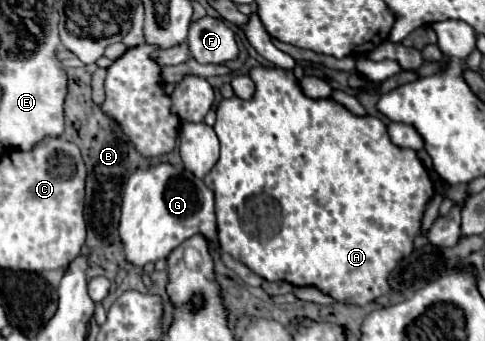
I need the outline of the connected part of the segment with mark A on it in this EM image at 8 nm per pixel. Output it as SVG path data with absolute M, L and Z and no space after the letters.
M253 67L249 77L255 81L255 95L251 101L247 99L223 99L217 105L217 121L215 133L221 141L221 157L209 175L203 179L205 185L215 195L215 216L217 224L217 239L223 253L229 253L235 261L249 267L255 275L265 281L287 281L295 287L317 287L321 293L331 295L337 303L353 303L353 305L367 305L373 299L385 295L389 291L387 277L395 269L395 265L413 251L413 239L421 231L423 211L429 199L435 193L435 183L429 177L425 165L417 157L413 149L403 149L391 143L387 135L387 127L381 119L373 115L355 115L345 105L337 103L331 97L325 99L311 99L307 97L293 71L279 69L279 67Z

